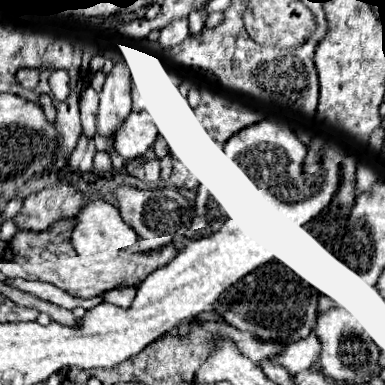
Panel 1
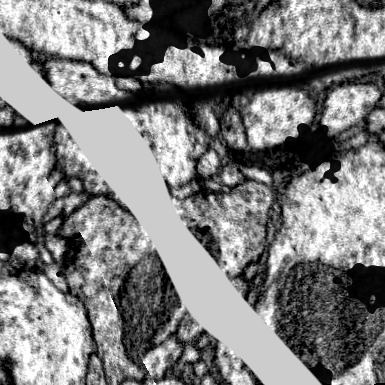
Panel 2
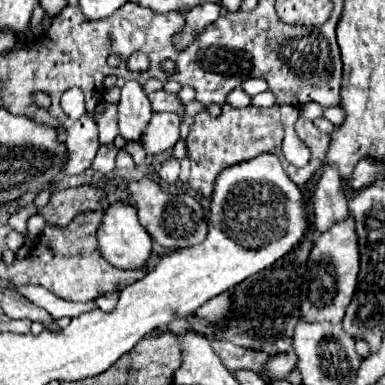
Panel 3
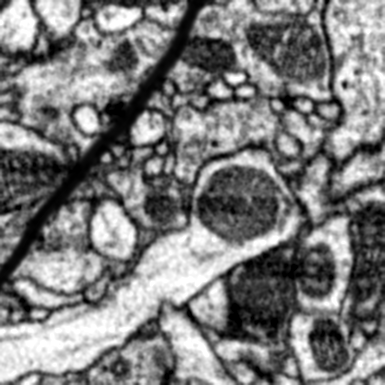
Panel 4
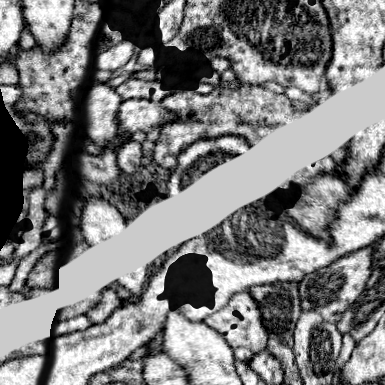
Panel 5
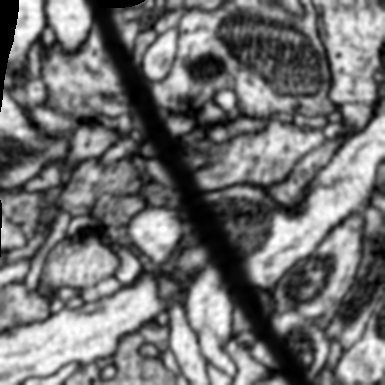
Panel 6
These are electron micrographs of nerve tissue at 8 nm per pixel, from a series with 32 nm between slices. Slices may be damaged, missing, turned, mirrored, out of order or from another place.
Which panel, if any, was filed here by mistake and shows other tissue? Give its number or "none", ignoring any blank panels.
2

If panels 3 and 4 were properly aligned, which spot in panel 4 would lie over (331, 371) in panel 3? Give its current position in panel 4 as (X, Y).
(327, 362)

